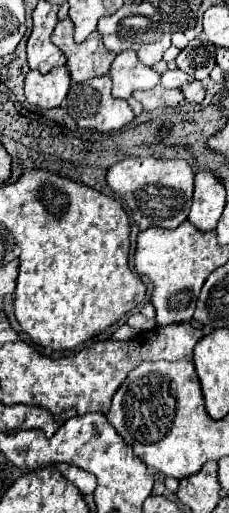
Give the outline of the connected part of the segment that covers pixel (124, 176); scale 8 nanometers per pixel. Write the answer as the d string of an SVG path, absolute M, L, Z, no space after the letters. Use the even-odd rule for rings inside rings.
M130 157L108 169L108 187L120 195L140 231L152 225L162 229L176 229L186 221L192 193L194 193L194 171L184 159L156 159L156 157Z

